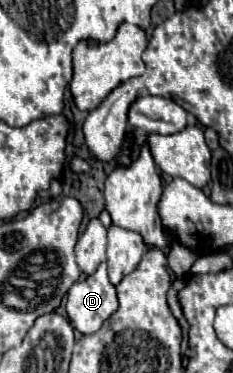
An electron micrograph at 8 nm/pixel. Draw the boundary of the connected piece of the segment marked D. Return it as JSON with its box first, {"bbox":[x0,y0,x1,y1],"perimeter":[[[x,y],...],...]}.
{"bbox":[66,263,118,335],"perimeter":[[[100,263],[98,269],[74,283],[66,295],[68,299],[68,319],[74,329],[88,335],[96,333],[102,323],[118,309],[116,287],[108,279],[106,263]]]}

